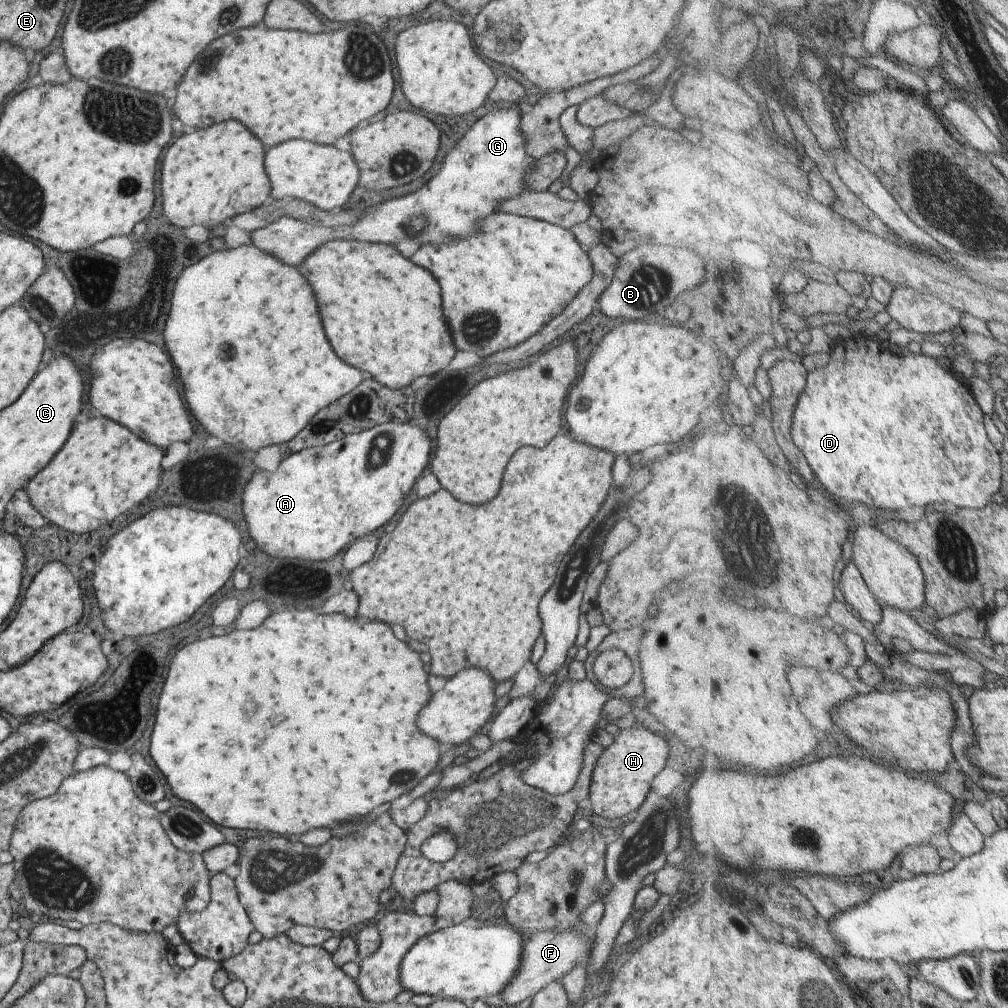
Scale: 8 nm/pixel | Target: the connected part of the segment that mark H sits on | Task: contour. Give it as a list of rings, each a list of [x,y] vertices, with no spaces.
[[[631,727],[627,728],[627,730],[617,732],[613,737],[613,742],[597,758],[597,762],[593,766],[593,772],[591,772],[587,798],[591,802],[592,814],[601,816],[605,820],[613,820],[616,818],[625,821],[629,812],[636,812],[648,794],[651,781],[665,766],[667,752],[669,752],[669,748],[667,748],[665,740],[661,736],[645,730],[643,727]]]

